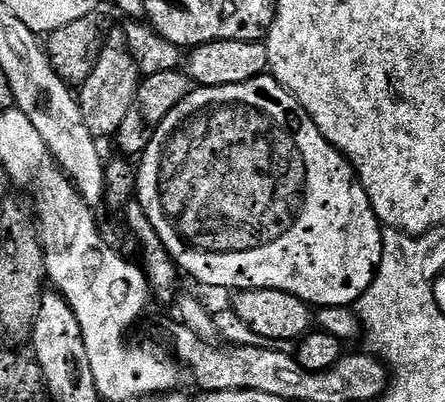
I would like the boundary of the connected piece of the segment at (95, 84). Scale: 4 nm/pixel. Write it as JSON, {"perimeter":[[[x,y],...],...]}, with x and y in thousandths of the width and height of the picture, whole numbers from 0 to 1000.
{"perimeter":[[[247,70],[236,114],[227,119],[218,154],[196,197],[178,214],[178,259],[191,311],[209,328],[211,343],[229,346],[247,331],[261,333],[272,318],[285,276],[301,269],[312,184],[303,147],[294,147],[290,107],[281,97],[281,72]]]}

